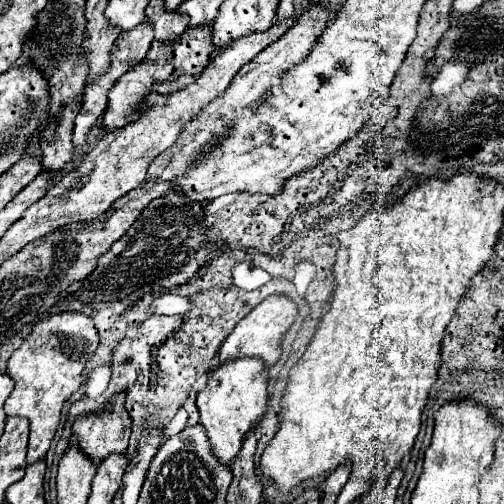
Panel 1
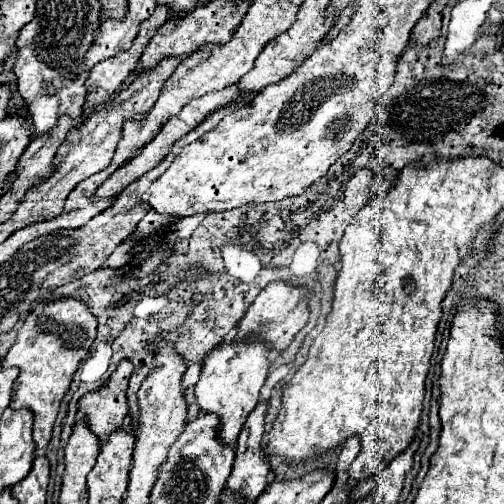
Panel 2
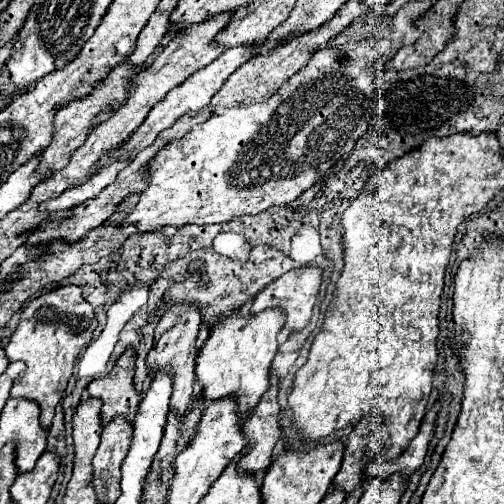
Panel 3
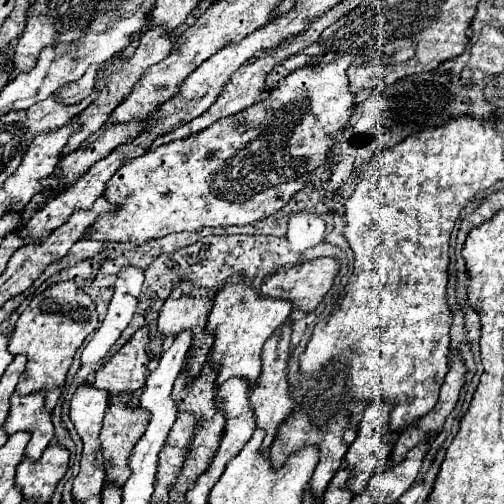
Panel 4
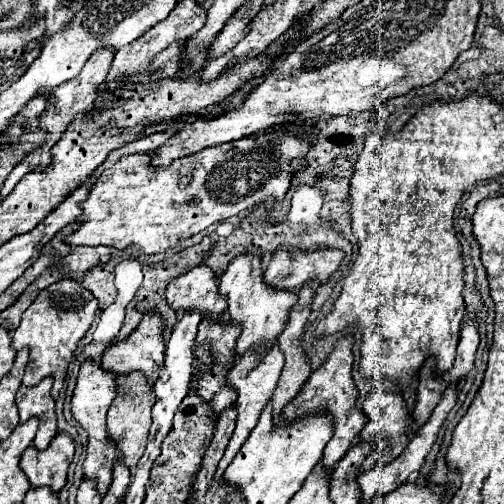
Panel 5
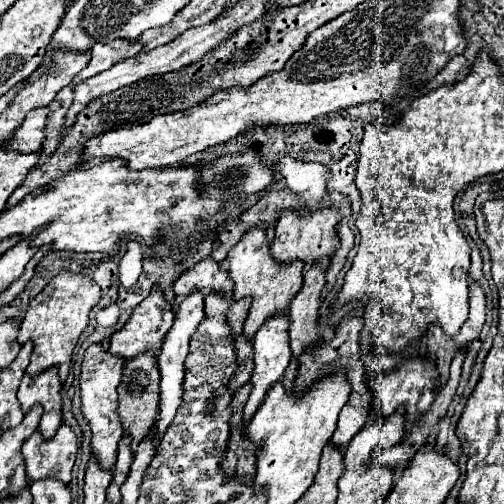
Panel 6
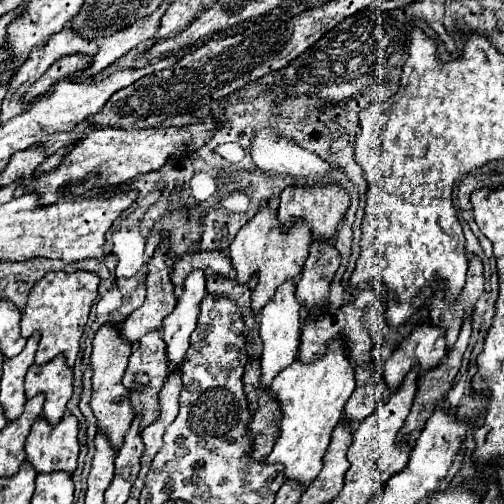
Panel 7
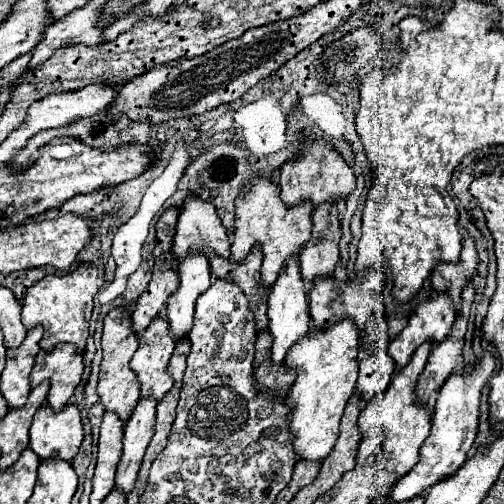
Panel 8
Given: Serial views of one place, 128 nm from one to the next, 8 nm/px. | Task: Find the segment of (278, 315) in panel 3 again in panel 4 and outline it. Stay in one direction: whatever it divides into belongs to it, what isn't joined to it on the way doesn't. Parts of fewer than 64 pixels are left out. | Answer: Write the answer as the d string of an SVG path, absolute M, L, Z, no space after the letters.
M232 278L228 286L224 286L216 294L206 326L206 332L214 336L214 344L208 352L208 366L216 370L214 388L224 384L232 376L244 378L254 384L256 376L260 376L262 346L288 320L290 312L292 304L288 304L288 300L262 300L262 296L258 296L258 292L250 284Z

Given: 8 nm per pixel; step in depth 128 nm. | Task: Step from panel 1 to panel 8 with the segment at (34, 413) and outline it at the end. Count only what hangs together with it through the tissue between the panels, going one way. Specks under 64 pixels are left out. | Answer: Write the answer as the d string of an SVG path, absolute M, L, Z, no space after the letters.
M80 266L78 270L66 276L44 276L40 282L28 288L22 300L22 324L24 328L42 326L44 336L40 348L50 352L56 344L74 344L76 350L86 348L88 340L88 322L92 316L92 298L104 284L104 268L98 266Z

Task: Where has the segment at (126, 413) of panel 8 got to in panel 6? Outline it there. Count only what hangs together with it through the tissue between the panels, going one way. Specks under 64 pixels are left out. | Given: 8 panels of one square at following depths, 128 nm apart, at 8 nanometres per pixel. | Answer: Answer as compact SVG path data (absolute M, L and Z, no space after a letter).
M92 344L86 348L84 360L82 360L82 374L80 374L80 390L82 390L82 416L88 422L92 430L92 454L96 456L100 468L112 470L116 464L116 452L118 452L118 442L122 438L122 428L120 428L120 418L116 416L118 408L118 394L116 388L122 378L122 364L124 360L116 356L108 356L106 350L98 344Z

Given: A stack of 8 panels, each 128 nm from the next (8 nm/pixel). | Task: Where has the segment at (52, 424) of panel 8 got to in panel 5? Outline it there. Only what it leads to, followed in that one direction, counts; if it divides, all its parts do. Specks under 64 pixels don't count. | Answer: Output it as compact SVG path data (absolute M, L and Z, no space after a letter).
M60 432L46 450L36 450L34 446L28 446L22 454L20 468L28 476L32 488L48 486L54 494L58 494L60 488L66 484L66 474L72 456L74 442L68 434Z

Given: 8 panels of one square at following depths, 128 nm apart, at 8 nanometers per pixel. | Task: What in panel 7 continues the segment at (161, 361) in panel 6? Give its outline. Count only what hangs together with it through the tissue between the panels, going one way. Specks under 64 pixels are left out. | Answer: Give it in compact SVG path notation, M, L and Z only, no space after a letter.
M192 272L184 282L184 294L178 300L172 314L164 318L162 338L166 342L168 372L180 370L186 350L190 346L190 334L196 328L200 316L200 302L206 296L206 278L204 272Z

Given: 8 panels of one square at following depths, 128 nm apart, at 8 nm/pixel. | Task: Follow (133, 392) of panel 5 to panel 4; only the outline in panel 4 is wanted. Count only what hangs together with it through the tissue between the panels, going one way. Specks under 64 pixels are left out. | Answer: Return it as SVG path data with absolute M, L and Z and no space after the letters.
M110 400L104 416L104 426L100 432L100 442L102 442L102 454L104 454L104 470L106 470L106 484L114 484L122 488L122 484L130 476L128 468L128 456L136 444L136 440L144 434L144 424L148 422L148 412L142 408L128 408L124 400Z

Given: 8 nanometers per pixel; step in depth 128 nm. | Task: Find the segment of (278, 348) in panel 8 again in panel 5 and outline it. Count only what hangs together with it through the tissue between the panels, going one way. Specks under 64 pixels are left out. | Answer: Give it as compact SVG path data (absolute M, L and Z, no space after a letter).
M274 342L274 346L272 346L272 350L268 352L268 356L264 356L260 362L256 362L256 356L244 356L244 358L240 358L240 360L234 364L234 368L228 372L226 384L238 392L238 400L236 400L238 418L236 418L236 430L234 430L234 434L232 434L228 446L226 446L226 452L224 452L218 468L216 468L216 476L214 476L216 482L222 478L224 468L228 468L228 464L232 462L232 458L236 456L236 452L240 450L240 446L244 444L248 432L252 432L252 428L256 426L256 420L258 420L262 408L266 406L268 396L272 396L272 388L276 386L276 380L278 380L278 376L280 376L282 364L284 364L284 356L280 356L280 350L276 348L276 342Z

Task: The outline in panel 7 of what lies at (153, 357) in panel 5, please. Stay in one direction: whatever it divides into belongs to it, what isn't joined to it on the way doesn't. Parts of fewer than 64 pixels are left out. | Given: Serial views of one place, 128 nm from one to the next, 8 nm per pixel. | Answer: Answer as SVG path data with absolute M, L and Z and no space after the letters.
M164 240L148 262L148 278L146 278L148 294L144 304L138 310L134 310L120 326L120 336L132 344L136 344L144 334L160 330L162 320L176 306L176 298L172 294L174 284L170 280L170 272L164 258L166 250L168 250L168 242Z

